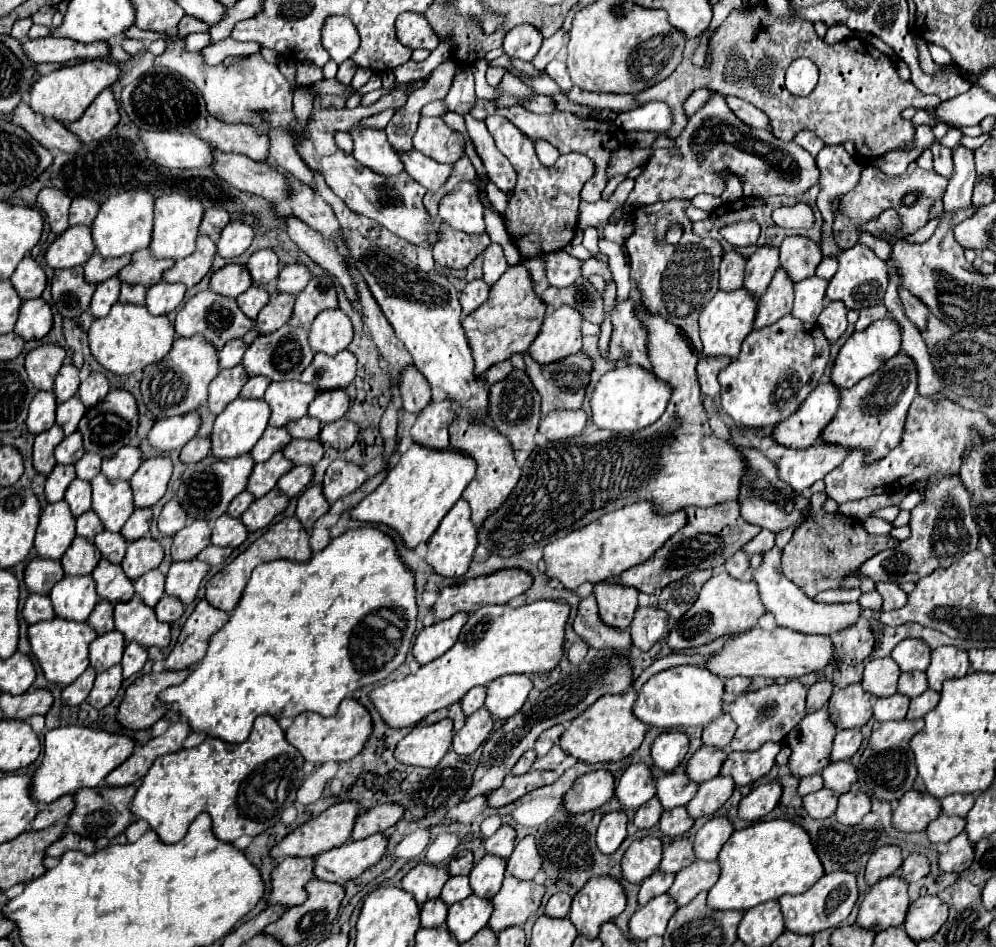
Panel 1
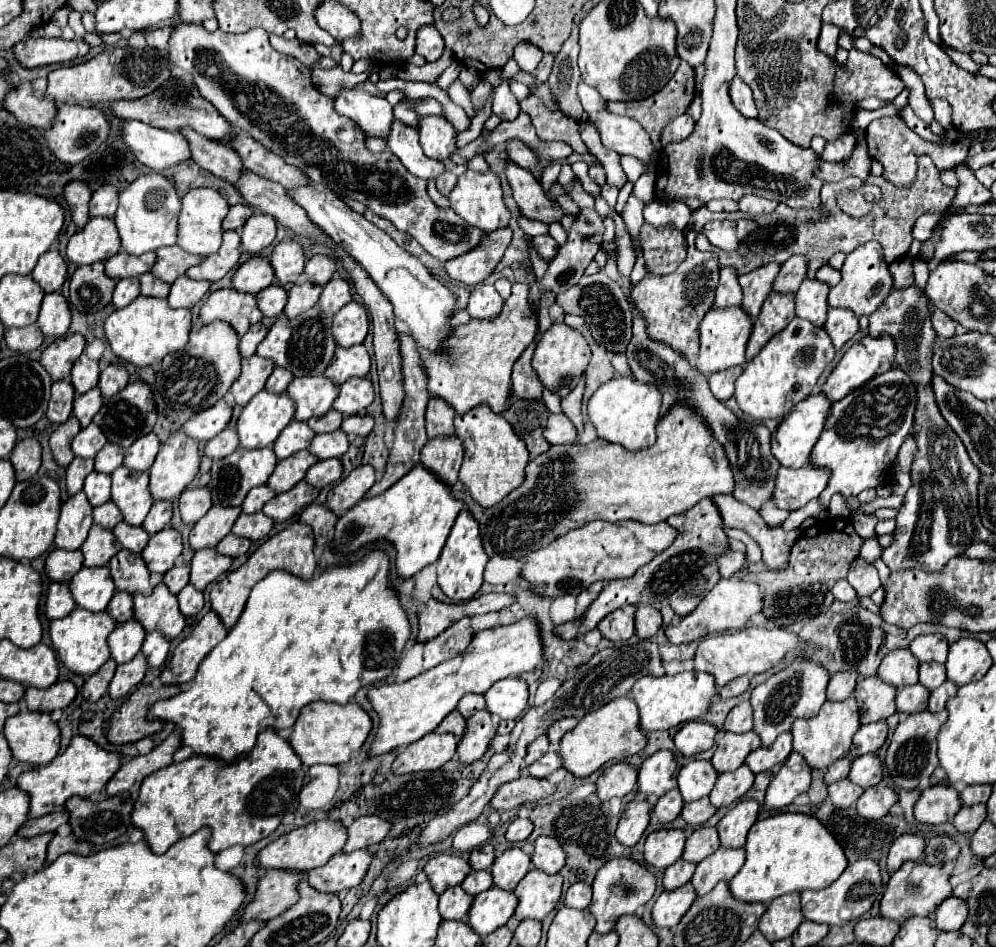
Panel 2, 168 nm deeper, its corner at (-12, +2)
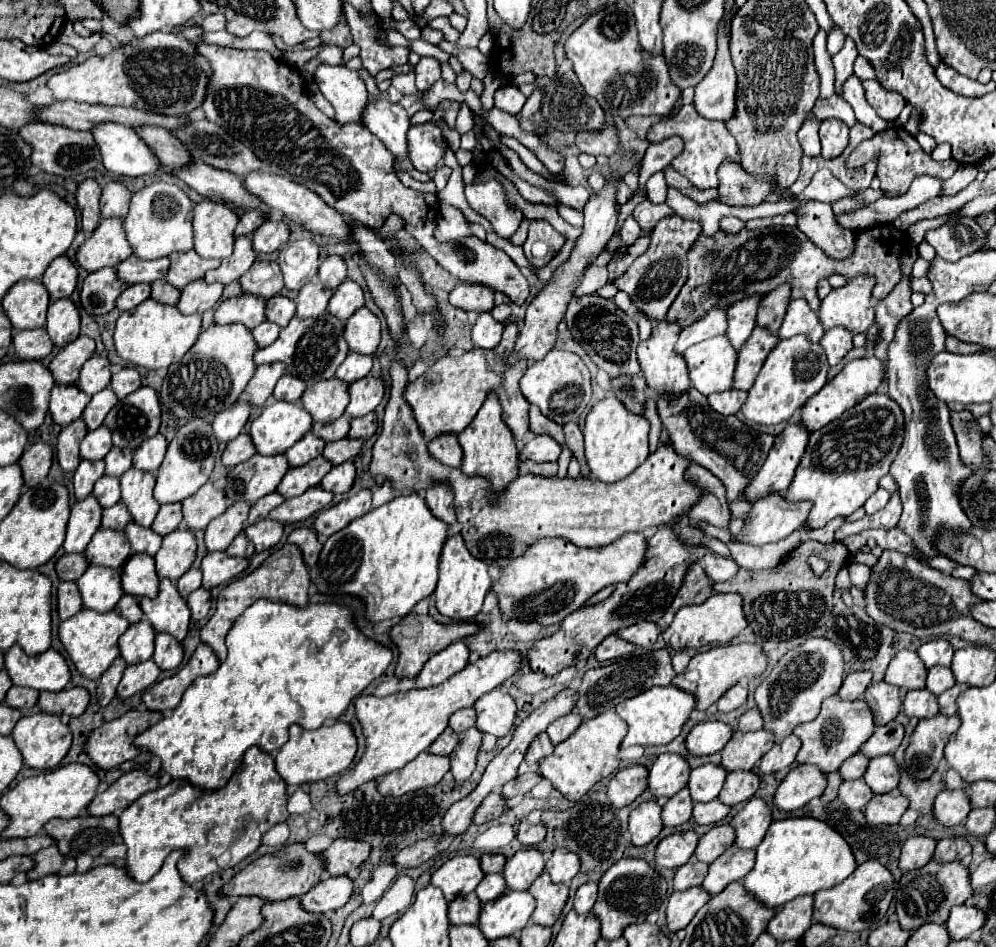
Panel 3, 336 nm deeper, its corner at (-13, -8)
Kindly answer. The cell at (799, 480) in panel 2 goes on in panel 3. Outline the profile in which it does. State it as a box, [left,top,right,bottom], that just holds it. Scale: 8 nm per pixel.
[735,494,809,546]

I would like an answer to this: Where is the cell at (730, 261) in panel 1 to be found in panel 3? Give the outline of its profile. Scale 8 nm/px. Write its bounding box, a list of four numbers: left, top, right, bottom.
[675,308,727,354]

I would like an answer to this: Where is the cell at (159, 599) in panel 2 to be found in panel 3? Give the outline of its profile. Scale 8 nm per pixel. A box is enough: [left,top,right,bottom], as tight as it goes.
[141,578,191,642]

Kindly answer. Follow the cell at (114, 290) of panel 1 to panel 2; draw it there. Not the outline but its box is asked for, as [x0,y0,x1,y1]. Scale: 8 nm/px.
[112,278,138,308]

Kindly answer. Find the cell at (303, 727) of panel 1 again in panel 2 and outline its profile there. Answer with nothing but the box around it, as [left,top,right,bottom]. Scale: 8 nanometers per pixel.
[290,702,372,766]

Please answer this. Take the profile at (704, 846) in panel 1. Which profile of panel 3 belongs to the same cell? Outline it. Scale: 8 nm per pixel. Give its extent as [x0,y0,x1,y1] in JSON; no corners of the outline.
[733,798,773,848]

